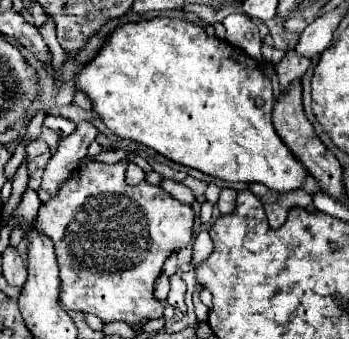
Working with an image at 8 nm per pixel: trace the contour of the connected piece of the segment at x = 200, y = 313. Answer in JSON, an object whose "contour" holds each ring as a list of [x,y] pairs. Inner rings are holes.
{"contour":[[[196,282],[196,288],[193,294],[195,314],[200,322],[206,322],[206,320],[208,320],[208,308],[200,302],[200,290],[202,290],[202,286]]]}

